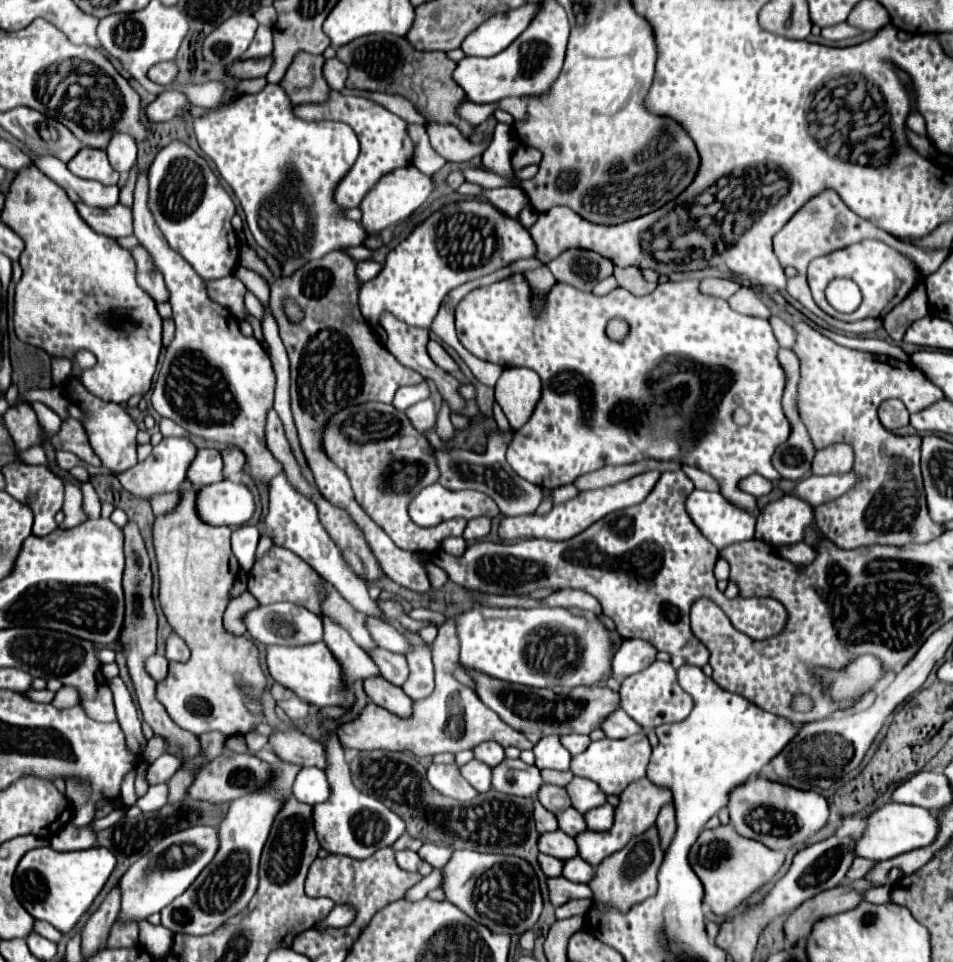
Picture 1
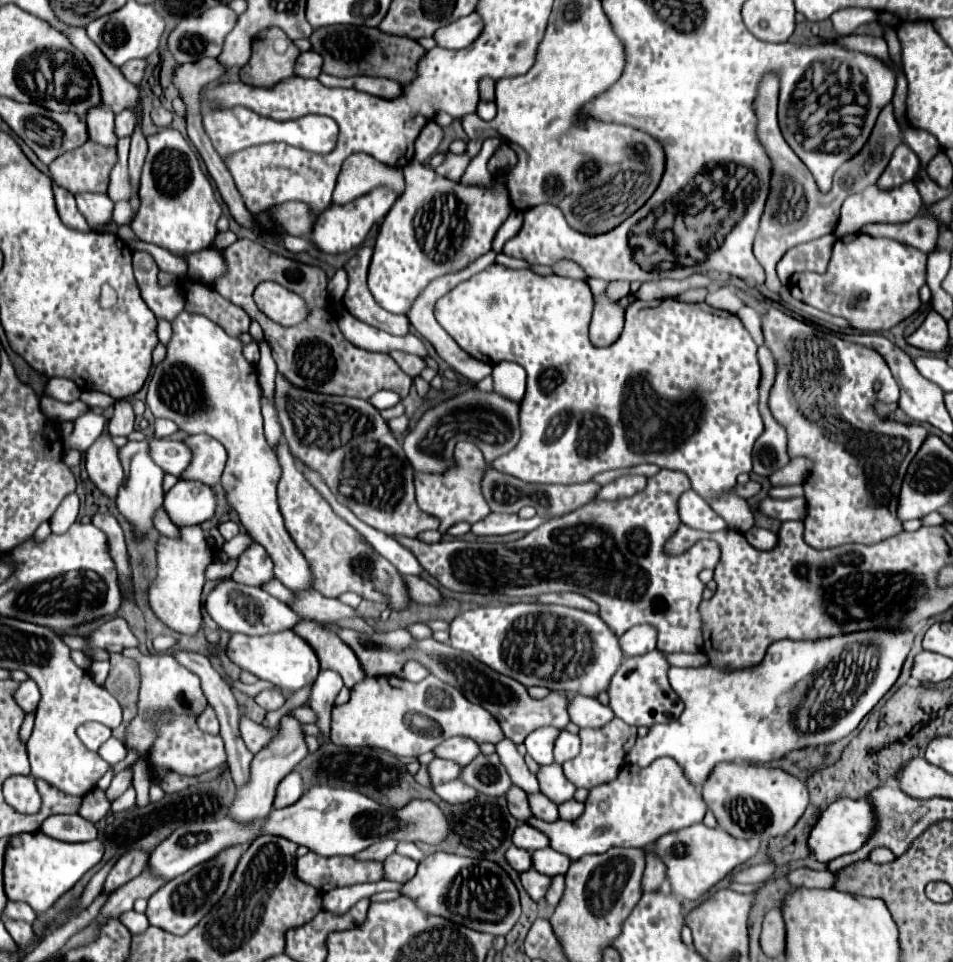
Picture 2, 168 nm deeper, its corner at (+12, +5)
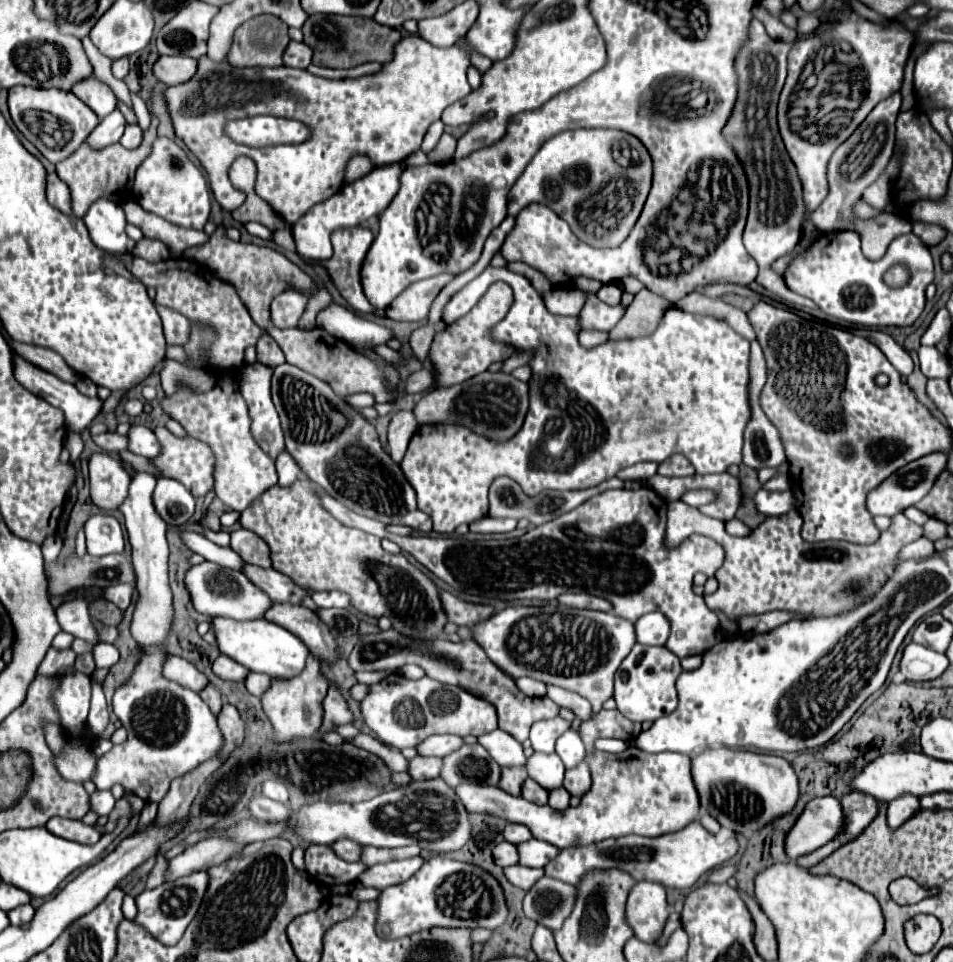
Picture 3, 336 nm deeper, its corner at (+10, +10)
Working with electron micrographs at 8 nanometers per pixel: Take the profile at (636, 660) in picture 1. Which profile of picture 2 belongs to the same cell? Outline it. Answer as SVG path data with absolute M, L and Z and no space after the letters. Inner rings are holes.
M637 625L631 627L623 637L619 637L621 649L627 657L631 655L643 655L655 649L657 645L657 629L651 625Z

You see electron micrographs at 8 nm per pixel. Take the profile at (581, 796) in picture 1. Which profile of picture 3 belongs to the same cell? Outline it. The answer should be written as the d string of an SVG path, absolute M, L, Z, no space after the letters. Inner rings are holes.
M535 752L527 760L527 774L535 782L539 782L543 788L553 790L553 788L563 786L565 766L563 766L563 762L559 760L557 754L537 754Z

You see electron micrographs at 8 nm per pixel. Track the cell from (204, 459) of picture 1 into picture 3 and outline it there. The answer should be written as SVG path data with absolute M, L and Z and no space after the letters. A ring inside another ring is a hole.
M131 426L129 430L129 450L145 458L157 458L161 454L161 444L155 432L147 426Z

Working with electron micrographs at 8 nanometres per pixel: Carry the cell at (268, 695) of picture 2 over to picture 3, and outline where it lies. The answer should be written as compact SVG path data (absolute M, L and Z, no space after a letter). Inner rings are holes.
M251 672L251 674L245 678L245 686L247 686L247 690L249 690L253 696L261 698L261 696L269 690L271 678L269 678L267 674L255 674L255 672Z

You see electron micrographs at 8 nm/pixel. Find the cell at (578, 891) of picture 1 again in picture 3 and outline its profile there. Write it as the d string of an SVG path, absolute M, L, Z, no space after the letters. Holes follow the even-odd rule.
M509 866L505 870L505 876L507 880L511 880L511 884L517 884L517 888L523 888L523 890L529 890L537 880L539 876L543 876L545 872L543 870L537 870L537 868L527 868L527 866Z

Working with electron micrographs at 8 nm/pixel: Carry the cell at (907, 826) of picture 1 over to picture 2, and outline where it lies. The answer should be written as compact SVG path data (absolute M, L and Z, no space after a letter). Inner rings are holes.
M837 799L819 815L817 823L813 825L809 833L809 851L817 861L827 863L839 855L857 851L867 841L871 831L873 831L873 807L867 799L859 801Z

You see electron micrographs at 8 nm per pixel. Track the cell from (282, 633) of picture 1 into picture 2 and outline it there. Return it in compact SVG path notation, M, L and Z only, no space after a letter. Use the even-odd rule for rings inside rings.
M231 577L223 579L219 585L213 587L205 601L205 611L209 617L229 633L243 633L243 635L269 635L291 629L295 623L299 623L299 617L281 601L271 597L259 587L249 585L237 585Z

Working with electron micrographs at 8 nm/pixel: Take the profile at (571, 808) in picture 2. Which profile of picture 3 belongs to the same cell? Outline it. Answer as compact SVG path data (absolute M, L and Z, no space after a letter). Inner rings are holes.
M555 788L549 792L549 806L555 810L569 808L569 800L571 800L571 794L565 788Z

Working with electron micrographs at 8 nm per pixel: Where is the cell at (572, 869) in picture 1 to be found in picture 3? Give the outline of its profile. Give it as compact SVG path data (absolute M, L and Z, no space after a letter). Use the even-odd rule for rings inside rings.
M535 838L527 840L527 844L519 844L517 848L519 848L521 864L529 868L545 868L559 854L559 848Z

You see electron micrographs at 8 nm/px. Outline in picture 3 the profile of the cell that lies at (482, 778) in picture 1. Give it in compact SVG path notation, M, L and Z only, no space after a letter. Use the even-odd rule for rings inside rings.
M415 756L413 760L409 760L407 772L413 776L413 780L433 780L441 776L441 766L443 766L441 758Z

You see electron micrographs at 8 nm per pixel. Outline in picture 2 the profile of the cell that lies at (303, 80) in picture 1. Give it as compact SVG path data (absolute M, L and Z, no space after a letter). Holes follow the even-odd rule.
M269 27L251 41L251 59L239 69L239 79L249 85L271 87L293 75L293 63L301 51L277 27Z

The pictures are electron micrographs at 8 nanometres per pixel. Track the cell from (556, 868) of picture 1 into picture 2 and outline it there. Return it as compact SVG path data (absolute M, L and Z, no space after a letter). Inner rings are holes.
M509 847L507 853L505 853L505 859L507 859L507 863L509 863L515 871L519 871L519 873L531 869L531 853L525 851L525 849Z

